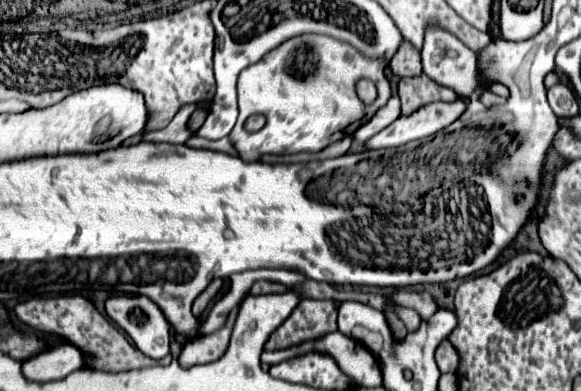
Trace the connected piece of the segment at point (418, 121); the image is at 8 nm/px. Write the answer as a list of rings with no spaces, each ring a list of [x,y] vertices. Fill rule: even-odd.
[[[457,99],[455,103],[429,103],[409,117],[399,117],[393,125],[377,133],[367,141],[369,149],[385,149],[385,147],[401,147],[409,141],[425,139],[435,135],[437,131],[449,127],[461,113],[465,111],[465,103]]]

